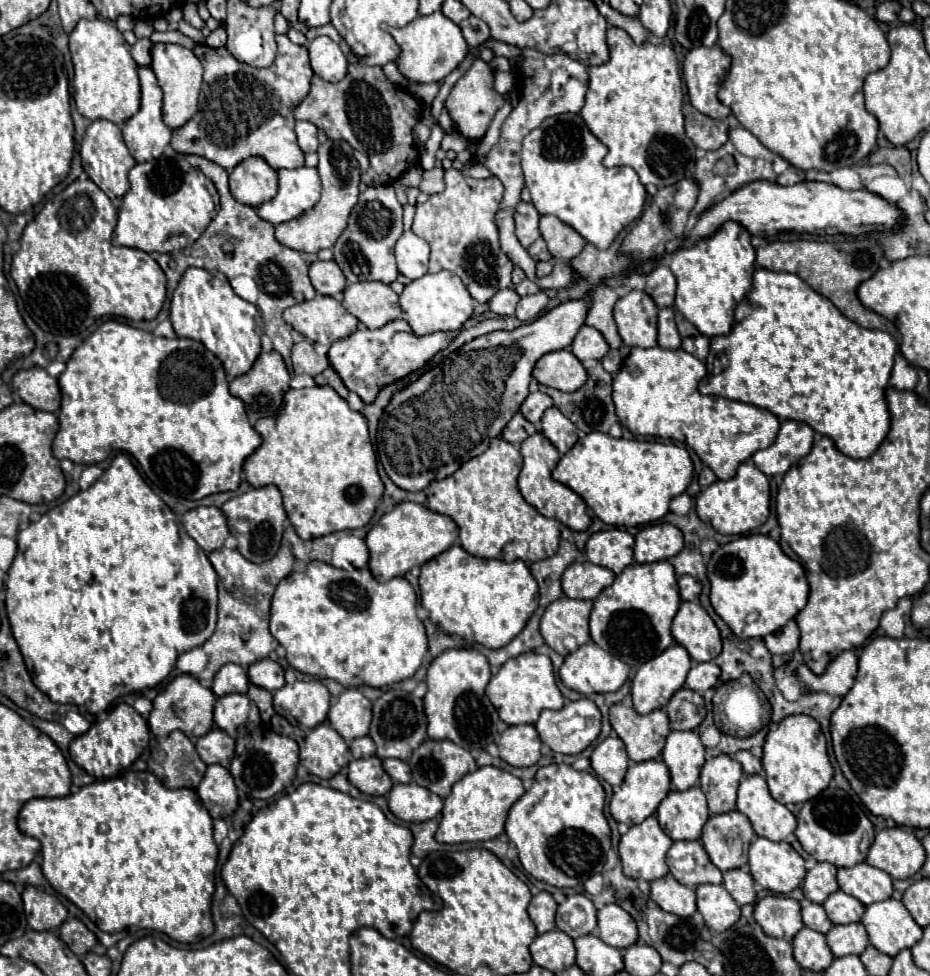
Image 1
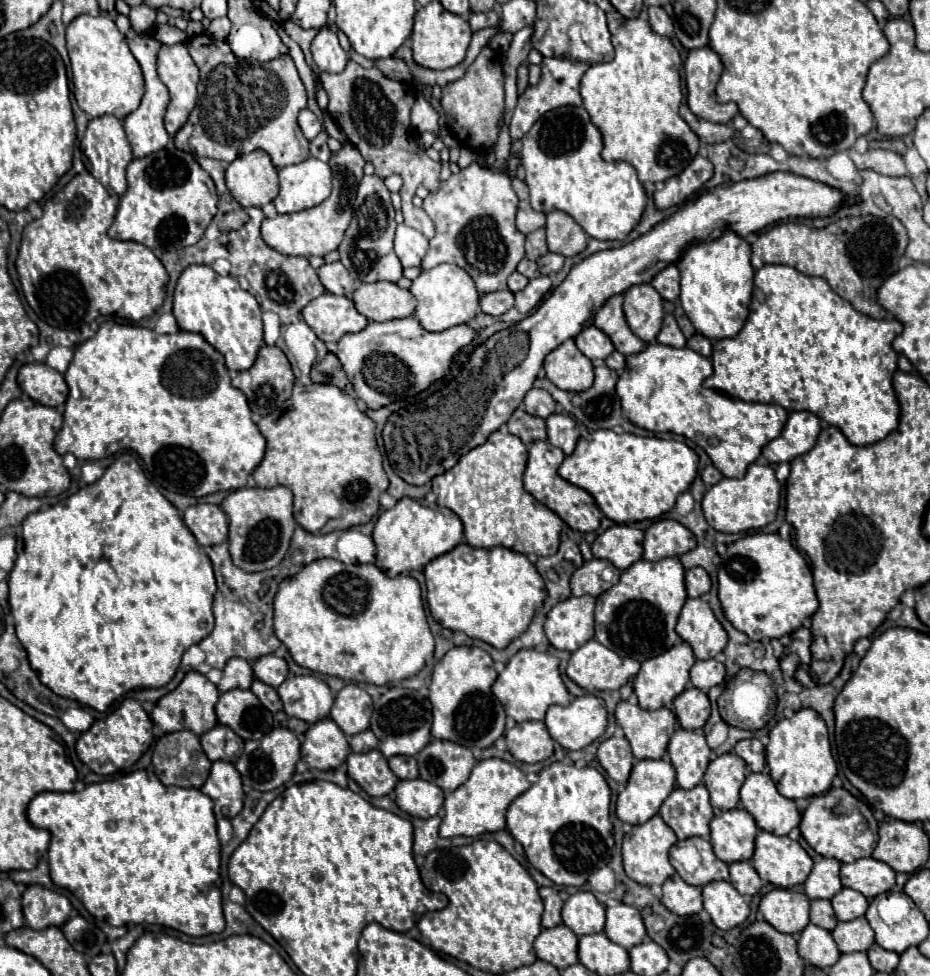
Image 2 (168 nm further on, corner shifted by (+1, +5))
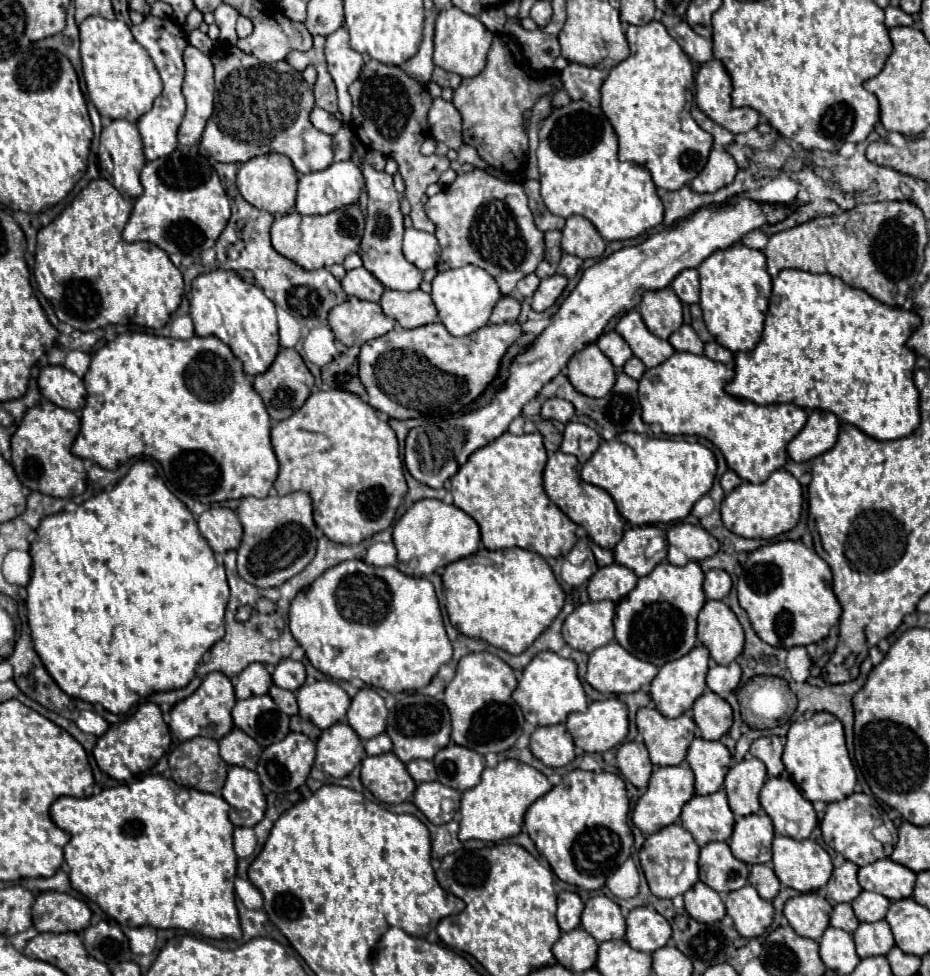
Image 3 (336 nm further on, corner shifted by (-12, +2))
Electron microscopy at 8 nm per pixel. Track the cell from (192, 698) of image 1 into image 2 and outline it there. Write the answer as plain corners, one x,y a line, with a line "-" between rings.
191,670
191,672
187,672
187,676
183,678
183,682
173,692
169,692
167,696
163,696
155,704
155,708
151,712
151,718
153,718
153,722
165,734
187,728
187,730
195,732
197,736
201,736
201,734
205,734
205,732
209,732
211,728
217,726
217,716
215,716
215,704
217,704
217,700
219,700
217,686
211,684
205,674

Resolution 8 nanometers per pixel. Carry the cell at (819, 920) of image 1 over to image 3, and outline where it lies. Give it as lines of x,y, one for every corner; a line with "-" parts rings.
836,903
830,913
830,925
844,929
848,933
854,933
858,927
858,919
850,907
850,903

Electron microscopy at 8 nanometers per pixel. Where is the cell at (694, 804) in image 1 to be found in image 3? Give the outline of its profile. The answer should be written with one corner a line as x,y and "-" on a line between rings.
716,791
712,795
694,795
682,807
680,821
700,847
710,841
730,839
734,827
734,815
728,807
724,791

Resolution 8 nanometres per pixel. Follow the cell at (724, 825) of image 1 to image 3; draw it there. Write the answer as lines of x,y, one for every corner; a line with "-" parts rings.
746,815
734,823
734,833
728,841
732,855
748,865
768,863
772,859
774,827
768,815

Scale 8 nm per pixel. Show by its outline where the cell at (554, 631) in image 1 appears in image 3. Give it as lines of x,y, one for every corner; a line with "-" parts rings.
590,601
578,605
562,625
564,641
582,653
592,653
594,649
614,641
614,607
612,601

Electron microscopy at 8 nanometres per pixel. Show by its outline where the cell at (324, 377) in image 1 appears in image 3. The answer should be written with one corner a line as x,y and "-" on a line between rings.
346,353
338,355
332,363
322,367
322,383
330,389
344,389
356,393
364,401
368,401
366,389
358,379
358,361
356,357
350,357

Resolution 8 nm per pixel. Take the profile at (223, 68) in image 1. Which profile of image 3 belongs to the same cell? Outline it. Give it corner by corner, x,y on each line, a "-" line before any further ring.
216,43
210,51
212,63
214,63
214,77
216,77
216,89
218,89
218,107
214,115
208,119
206,129
202,133
198,151
200,155
222,161
222,163
246,163
252,157
264,155
264,153
282,153
290,157
294,169
298,173
312,173
328,167
332,163
332,137
324,135
322,131
314,129
310,123
310,111
314,107
314,91
312,87
302,79
302,73
296,71
290,63
278,61
274,65
264,65
256,57
240,51
234,45
228,43

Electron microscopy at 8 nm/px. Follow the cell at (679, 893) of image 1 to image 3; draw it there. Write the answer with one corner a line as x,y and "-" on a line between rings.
698,881
684,893
684,907
688,915
700,923
714,923
726,915
720,895
702,881

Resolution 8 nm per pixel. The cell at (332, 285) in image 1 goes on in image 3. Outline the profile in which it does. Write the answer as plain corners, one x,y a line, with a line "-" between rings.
364,267
346,271
346,275
342,277
340,283
342,283
342,289
346,291
346,295
354,295
354,297
366,299
366,301
378,301
380,295
384,293
384,287

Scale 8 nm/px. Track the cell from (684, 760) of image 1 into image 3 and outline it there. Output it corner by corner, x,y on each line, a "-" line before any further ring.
698,737
690,743
686,761
688,761
688,765
690,765
690,769
694,771
694,777
696,777
696,793
698,795
710,795
710,793
716,793
722,787
724,775
730,769
730,751
720,741
706,741
706,739

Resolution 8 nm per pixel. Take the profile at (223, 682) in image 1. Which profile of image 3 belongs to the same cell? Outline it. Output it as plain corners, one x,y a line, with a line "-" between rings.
250,663
238,677
236,677
236,697
246,699
252,695
264,695
268,693
268,687
272,685
272,677
268,669
262,663

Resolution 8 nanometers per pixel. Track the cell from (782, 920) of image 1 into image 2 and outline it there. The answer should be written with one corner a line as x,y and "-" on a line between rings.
771,890
763,896
759,910
775,930
785,934
799,934
809,924
809,900
795,890

